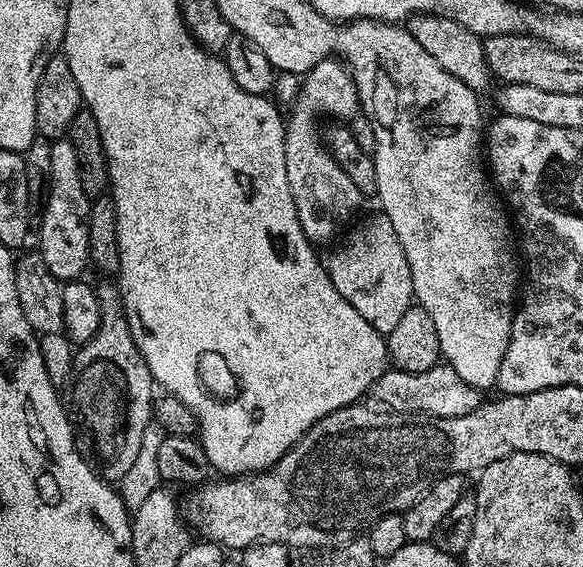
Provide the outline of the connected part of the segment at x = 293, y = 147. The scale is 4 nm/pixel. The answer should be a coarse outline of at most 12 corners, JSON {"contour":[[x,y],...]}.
{"contour":[[342,61],[302,78],[286,118],[285,175],[303,213],[303,161],[327,161],[315,145],[318,113],[351,119],[359,92]]}

